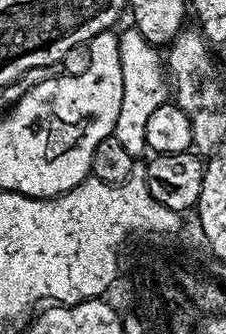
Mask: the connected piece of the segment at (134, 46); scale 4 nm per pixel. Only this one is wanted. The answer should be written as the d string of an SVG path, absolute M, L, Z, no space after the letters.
M136 27L128 28L119 33L119 63L123 63L123 103L119 107L119 119L113 128L113 136L137 159L140 153L146 152L147 118L170 100L171 90L158 46L150 43Z

